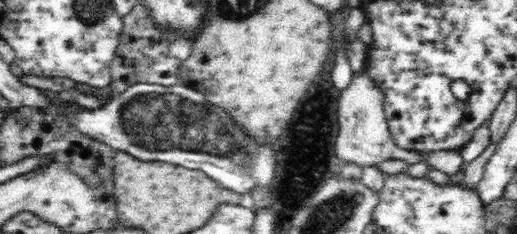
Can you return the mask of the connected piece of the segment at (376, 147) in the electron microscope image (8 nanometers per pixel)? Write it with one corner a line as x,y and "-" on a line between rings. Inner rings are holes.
365,62
361,70
353,73
349,82
342,88
338,104
341,128
336,140
337,153
340,159
361,163
363,166
378,164
391,159
407,161
409,164
419,162
421,160
419,152
398,144
388,120
387,111
385,111
387,95
379,83
381,82
375,81
375,77
367,69

